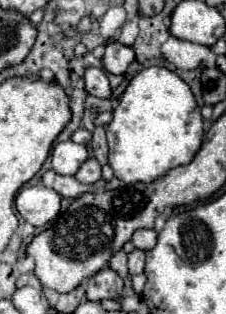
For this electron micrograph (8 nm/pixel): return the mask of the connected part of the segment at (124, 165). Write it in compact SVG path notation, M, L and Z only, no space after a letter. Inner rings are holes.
M167 67L141 69L125 87L113 119L105 127L109 165L123 183L151 183L165 171L185 165L203 143L203 119L191 87Z

